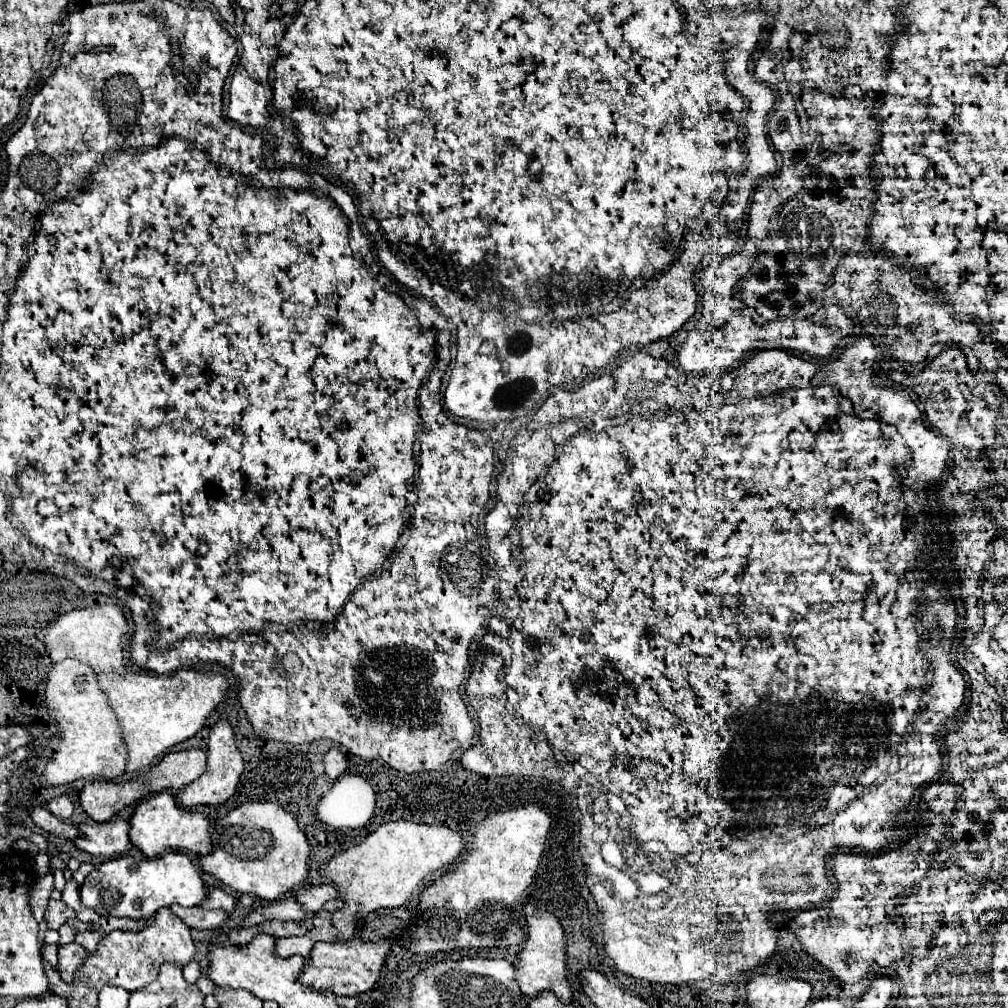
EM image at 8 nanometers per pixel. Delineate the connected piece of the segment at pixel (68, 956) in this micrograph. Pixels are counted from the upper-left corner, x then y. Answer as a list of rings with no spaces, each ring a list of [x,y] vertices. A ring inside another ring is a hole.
[[[69,943],[59,947],[59,975],[65,983],[73,983],[75,973],[81,969],[81,965],[85,965],[85,961],[89,959],[89,951],[81,949],[81,945],[77,943]]]

